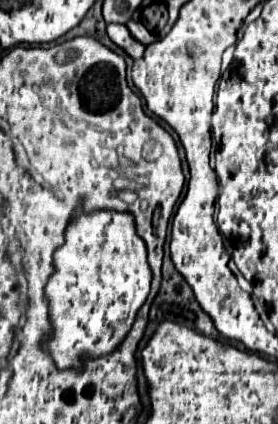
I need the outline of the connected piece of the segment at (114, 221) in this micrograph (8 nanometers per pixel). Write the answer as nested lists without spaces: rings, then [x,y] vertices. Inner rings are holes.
[[[77,209],[65,231],[65,245],[55,251],[55,273],[45,289],[53,325],[53,337],[45,347],[57,367],[80,369],[81,357],[99,357],[115,351],[145,303],[149,285],[147,249],[141,237],[135,235],[133,215],[117,211],[83,213]]]

